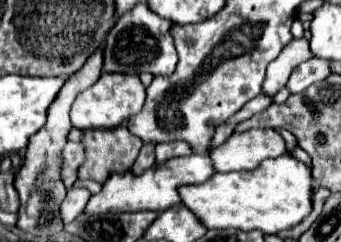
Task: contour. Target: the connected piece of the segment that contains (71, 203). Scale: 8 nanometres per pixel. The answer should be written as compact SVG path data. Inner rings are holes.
M77 186L69 188L67 198L65 198L65 202L61 204L63 222L67 224L67 222L71 222L73 218L77 218L77 214L81 214L81 212L85 210L89 198L91 198L91 192L89 192L87 188L77 188Z

